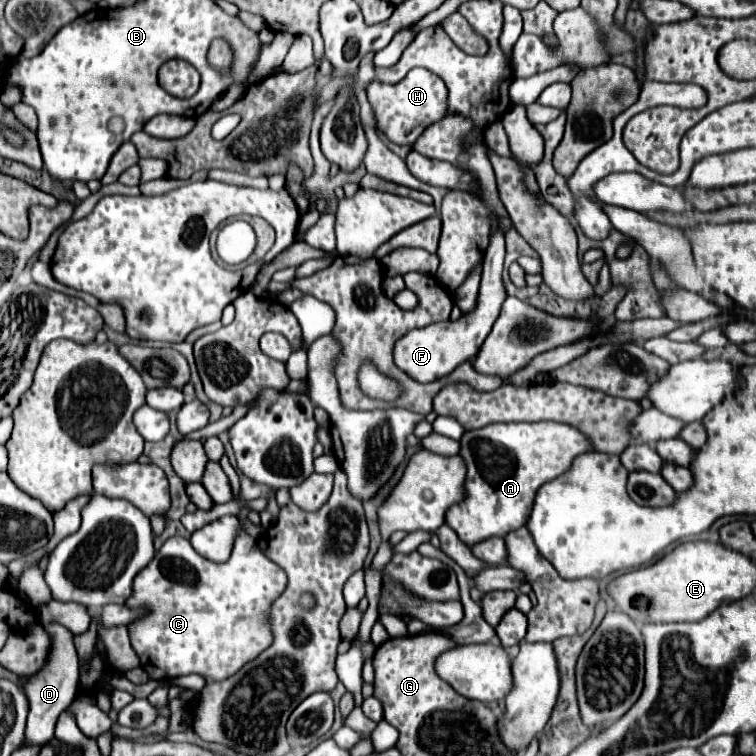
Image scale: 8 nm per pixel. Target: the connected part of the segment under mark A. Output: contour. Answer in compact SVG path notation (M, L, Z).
M555 421L493 423L475 431L465 431L459 443L459 457L463 457L467 465L465 501L449 507L445 523L469 547L493 535L503 537L523 527L529 521L539 487L563 475L577 455L591 451L589 439L583 433Z

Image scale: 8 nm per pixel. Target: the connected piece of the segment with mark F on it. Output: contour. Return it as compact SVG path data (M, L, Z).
M499 229L493 231L491 243L485 253L485 265L483 265L483 277L481 277L481 287L479 287L479 297L477 305L471 313L463 313L457 321L441 321L437 325L427 325L421 329L413 329L405 333L401 339L397 339L397 345L393 349L393 359L395 365L405 371L409 377L421 383L437 381L445 375L449 375L457 365L473 359L483 345L487 333L491 331L503 301L507 299L505 283L501 279L503 271L503 257L505 257L505 237Z

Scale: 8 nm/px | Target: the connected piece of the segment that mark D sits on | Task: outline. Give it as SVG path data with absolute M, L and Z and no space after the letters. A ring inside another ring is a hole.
M45 623L45 631L53 637L53 653L49 653L49 665L37 673L37 677L21 677L23 689L29 699L29 717L25 727L25 743L47 743L53 739L57 717L71 705L79 685L79 657L73 643L73 633L63 625Z

